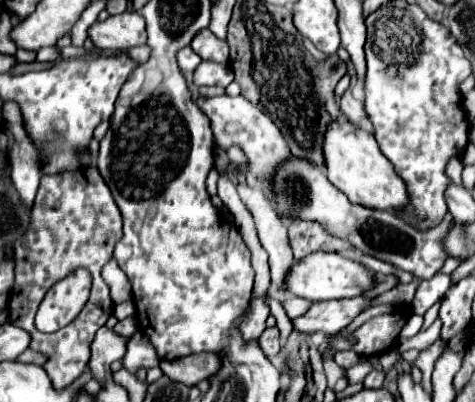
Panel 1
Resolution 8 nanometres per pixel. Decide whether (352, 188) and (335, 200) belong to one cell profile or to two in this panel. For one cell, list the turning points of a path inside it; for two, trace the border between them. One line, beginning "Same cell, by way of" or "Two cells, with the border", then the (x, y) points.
Two cells, with the border (324, 169), (325, 174), (328, 176), (328, 181), (336, 189), (342, 191), (352, 203), (368, 206), (375, 210), (398, 213)

